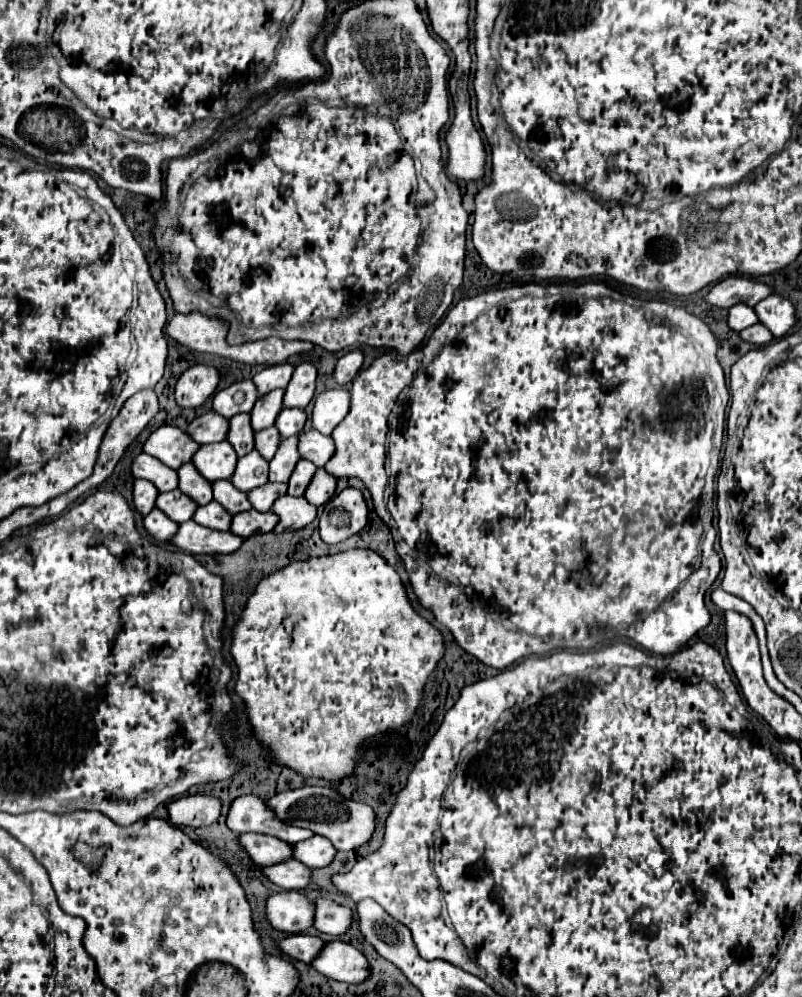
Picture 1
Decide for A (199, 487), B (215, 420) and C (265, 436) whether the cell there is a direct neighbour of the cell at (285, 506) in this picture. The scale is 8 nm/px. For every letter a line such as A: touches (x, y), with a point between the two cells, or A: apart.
A: apart
B: apart
C: apart

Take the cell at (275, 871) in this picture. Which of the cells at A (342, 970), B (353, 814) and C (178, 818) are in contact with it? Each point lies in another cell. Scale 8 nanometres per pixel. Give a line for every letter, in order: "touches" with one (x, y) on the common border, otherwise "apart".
A: apart
B: apart
C: apart

